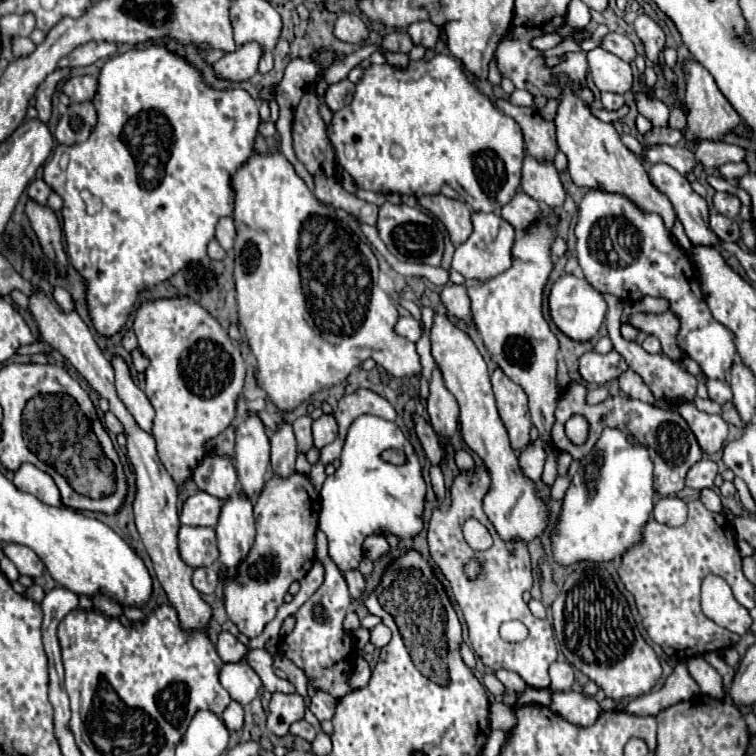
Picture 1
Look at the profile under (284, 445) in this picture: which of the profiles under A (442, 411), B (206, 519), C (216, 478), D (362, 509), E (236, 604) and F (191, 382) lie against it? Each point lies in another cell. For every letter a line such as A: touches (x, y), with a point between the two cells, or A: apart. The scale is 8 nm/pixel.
A: apart
B: apart
C: apart
D: apart
E: touches (280, 474)
F: apart

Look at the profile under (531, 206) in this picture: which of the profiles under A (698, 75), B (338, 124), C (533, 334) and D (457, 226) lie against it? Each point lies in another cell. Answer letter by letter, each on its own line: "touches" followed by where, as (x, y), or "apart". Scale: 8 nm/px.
A: apart
B: touches (508, 200)
C: touches (531, 223)
D: apart

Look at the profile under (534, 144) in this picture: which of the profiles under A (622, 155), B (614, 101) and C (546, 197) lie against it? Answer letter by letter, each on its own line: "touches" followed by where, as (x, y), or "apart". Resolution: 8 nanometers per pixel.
A: touches (555, 134)
B: apart
C: touches (537, 158)

